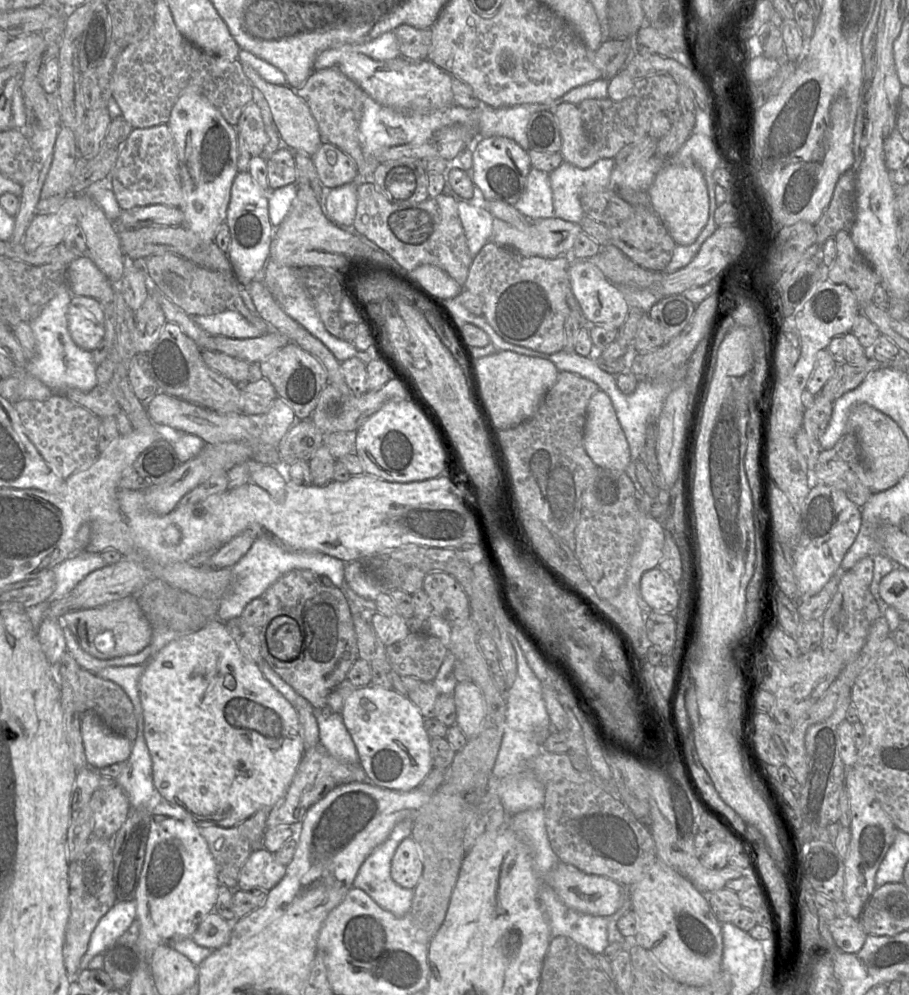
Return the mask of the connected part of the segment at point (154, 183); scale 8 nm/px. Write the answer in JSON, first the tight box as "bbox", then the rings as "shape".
{"bbox":[108,124,183,211],"shape":[[[168,124],[133,128],[119,152],[108,180],[122,211],[155,204],[181,207],[183,191],[179,165]]]}

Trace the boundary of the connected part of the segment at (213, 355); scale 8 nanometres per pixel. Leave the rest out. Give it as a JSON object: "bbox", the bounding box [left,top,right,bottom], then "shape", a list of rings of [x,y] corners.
{"bbox":[202,349,252,385],"shape":[[[202,349],[202,358],[211,369],[221,373],[238,385],[251,380],[252,363],[221,352]]]}

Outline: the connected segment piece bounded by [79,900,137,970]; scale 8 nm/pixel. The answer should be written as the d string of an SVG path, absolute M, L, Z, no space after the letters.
M136 901L117 902L98 922L91 934L80 970L89 969L90 961L103 953L122 936L137 917Z

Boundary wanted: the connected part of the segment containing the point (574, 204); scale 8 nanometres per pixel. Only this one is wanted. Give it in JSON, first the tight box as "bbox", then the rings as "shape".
{"bbox":[549,158,614,225],"shape":[[[600,158],[587,169],[562,162],[558,168],[549,173],[553,217],[580,225],[585,217],[580,201],[582,193],[608,189],[614,167],[613,158]]]}

